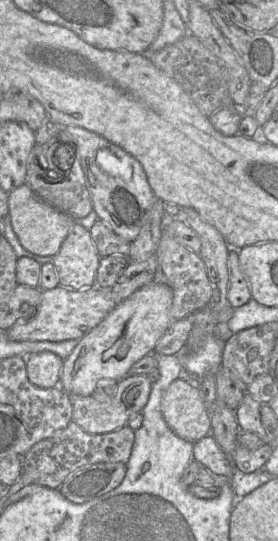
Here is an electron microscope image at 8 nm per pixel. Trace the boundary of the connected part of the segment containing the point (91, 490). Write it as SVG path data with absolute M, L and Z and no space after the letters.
M123 463L85 466L68 475L58 490L71 503L84 504L118 487L126 471L127 465Z

